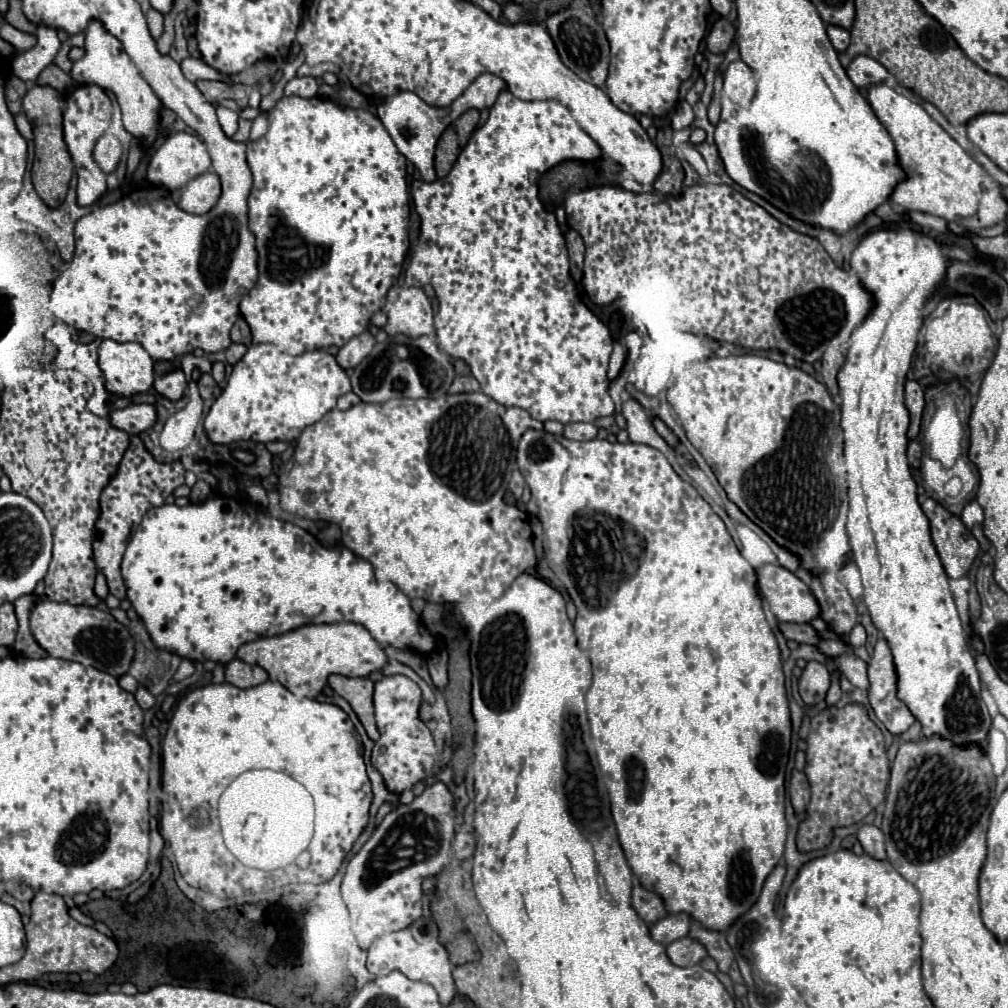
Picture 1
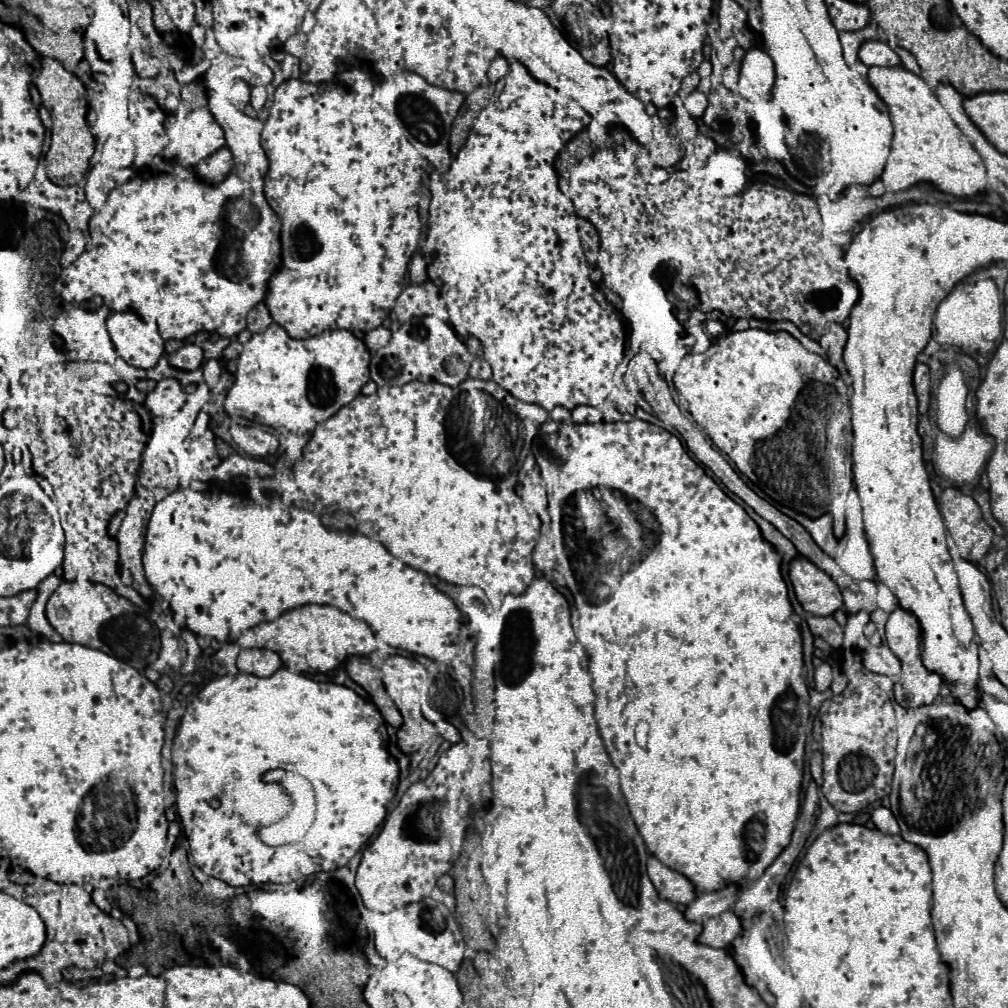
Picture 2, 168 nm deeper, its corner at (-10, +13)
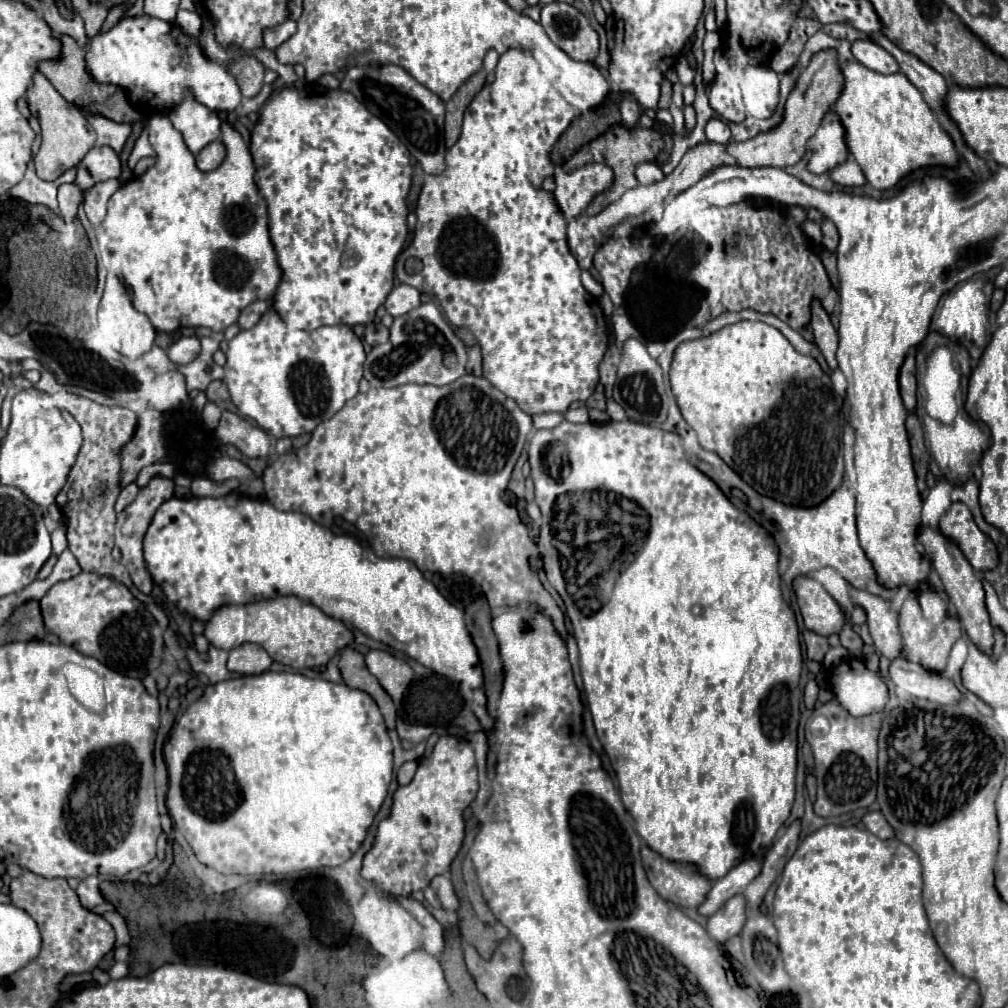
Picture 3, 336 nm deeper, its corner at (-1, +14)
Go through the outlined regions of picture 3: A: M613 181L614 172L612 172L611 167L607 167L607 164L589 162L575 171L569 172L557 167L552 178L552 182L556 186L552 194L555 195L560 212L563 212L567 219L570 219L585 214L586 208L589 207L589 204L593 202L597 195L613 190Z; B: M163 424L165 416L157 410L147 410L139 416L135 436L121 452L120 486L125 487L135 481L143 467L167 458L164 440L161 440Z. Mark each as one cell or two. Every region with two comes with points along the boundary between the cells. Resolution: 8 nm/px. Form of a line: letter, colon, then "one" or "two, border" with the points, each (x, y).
A: one
B: one

